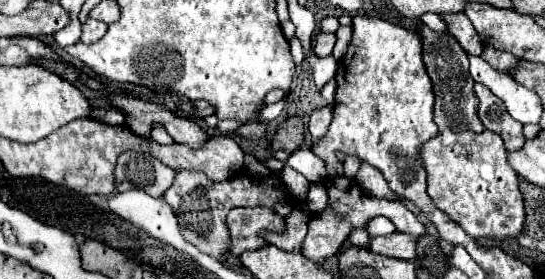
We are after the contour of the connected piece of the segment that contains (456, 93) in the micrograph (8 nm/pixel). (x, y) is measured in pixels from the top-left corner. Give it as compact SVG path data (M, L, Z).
M421 26L419 36L423 38L423 62L427 66L429 78L433 80L435 90L435 124L439 132L435 138L427 140L421 146L421 160L427 172L427 194L433 204L455 220L469 236L473 238L515 238L523 232L525 224L525 206L519 192L519 176L507 164L507 150L499 134L487 130L477 116L477 98L473 92L473 78L469 74L469 60L465 50L451 34L437 34L427 26Z

